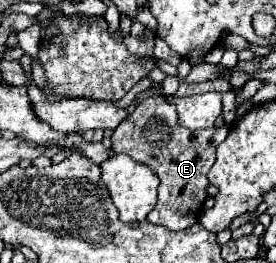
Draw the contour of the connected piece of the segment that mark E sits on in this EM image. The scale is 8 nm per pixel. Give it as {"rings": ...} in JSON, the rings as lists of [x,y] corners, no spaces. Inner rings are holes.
{"rings":[[[153,95],[143,99],[133,113],[125,121],[113,129],[111,143],[115,153],[127,153],[135,161],[151,167],[157,173],[161,187],[159,187],[159,201],[155,209],[147,215],[147,221],[153,225],[163,225],[171,231],[181,231],[193,223],[185,223],[201,215],[203,201],[207,197],[207,171],[215,161],[215,149],[219,143],[225,141],[229,133],[227,125],[211,127],[211,129],[183,129],[179,125],[179,115],[175,105],[167,101],[163,95]]]}

